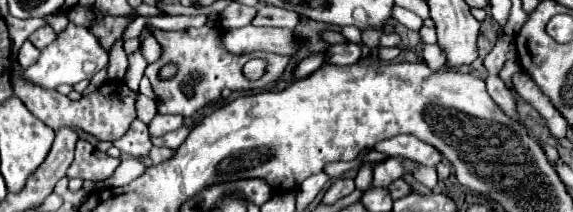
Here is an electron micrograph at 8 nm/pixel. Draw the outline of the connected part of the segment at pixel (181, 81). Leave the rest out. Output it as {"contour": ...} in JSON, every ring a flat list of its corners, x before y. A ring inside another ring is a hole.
{"contour":[[216,22,214,26,200,26,200,28,188,28,188,30,178,30,178,32,164,32,154,28,152,34,156,36,156,40,162,44,164,54,158,62,148,64,146,68,146,76,158,96,158,112,160,114,182,114,182,116,192,116,196,110,200,110,202,106,220,100,220,94,224,88,230,90,258,90,264,88,272,82,276,82,282,72,290,66,290,58,288,56,280,56,280,54,262,54,262,52,250,52,250,54,230,54,224,46,222,46,222,36,224,30,220,30,220,24],[252,58,264,58,268,62,268,70,266,74,252,82,248,78,244,78,242,74,242,66,252,60],[166,64,176,64,178,72,176,76,164,80,160,78,160,68]]}

